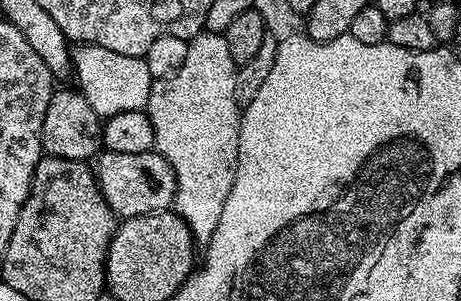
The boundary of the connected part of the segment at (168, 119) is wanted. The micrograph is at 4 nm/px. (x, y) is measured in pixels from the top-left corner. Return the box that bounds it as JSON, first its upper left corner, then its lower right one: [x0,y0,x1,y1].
[147,30,241,245]

